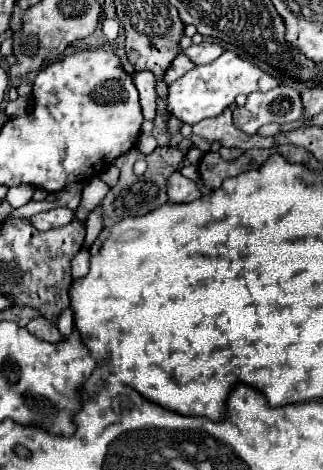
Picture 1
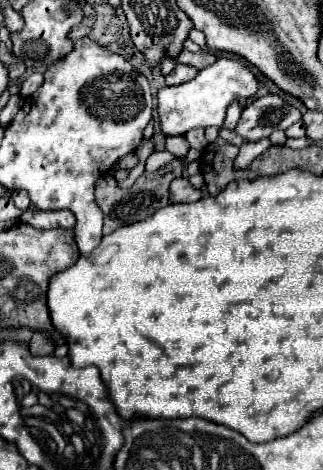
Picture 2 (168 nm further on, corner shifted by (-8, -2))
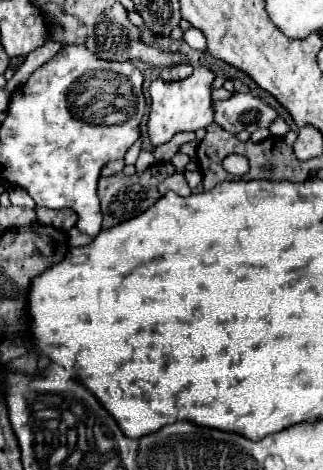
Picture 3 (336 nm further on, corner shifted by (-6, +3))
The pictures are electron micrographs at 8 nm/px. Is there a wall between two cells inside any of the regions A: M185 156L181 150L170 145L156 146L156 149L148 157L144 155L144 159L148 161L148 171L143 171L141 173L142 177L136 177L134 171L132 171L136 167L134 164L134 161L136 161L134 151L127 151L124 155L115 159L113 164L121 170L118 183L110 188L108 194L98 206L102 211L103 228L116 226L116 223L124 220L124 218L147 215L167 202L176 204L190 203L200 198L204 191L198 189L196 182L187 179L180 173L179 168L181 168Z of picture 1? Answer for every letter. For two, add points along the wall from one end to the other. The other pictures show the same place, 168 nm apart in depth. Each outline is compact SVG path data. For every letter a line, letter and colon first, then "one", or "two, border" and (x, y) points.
A: two, border (178, 170), (174, 171), (166, 179), (166, 196), (169, 201)

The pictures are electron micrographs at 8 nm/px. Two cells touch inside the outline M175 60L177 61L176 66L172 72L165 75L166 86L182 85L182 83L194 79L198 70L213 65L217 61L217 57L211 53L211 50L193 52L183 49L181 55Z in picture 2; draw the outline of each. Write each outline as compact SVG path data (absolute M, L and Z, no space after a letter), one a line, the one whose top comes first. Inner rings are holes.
M183 49L181 55L176 57L175 60L177 63L183 63L183 65L196 67L196 69L201 70L213 65L213 63L217 61L217 57L211 53L211 50L193 52Z
M177 63L172 69L172 72L165 75L165 84L166 86L175 86L175 85L182 85L182 83L186 83L194 77L198 73L199 69L196 67L191 67L188 65L183 65L183 63Z

